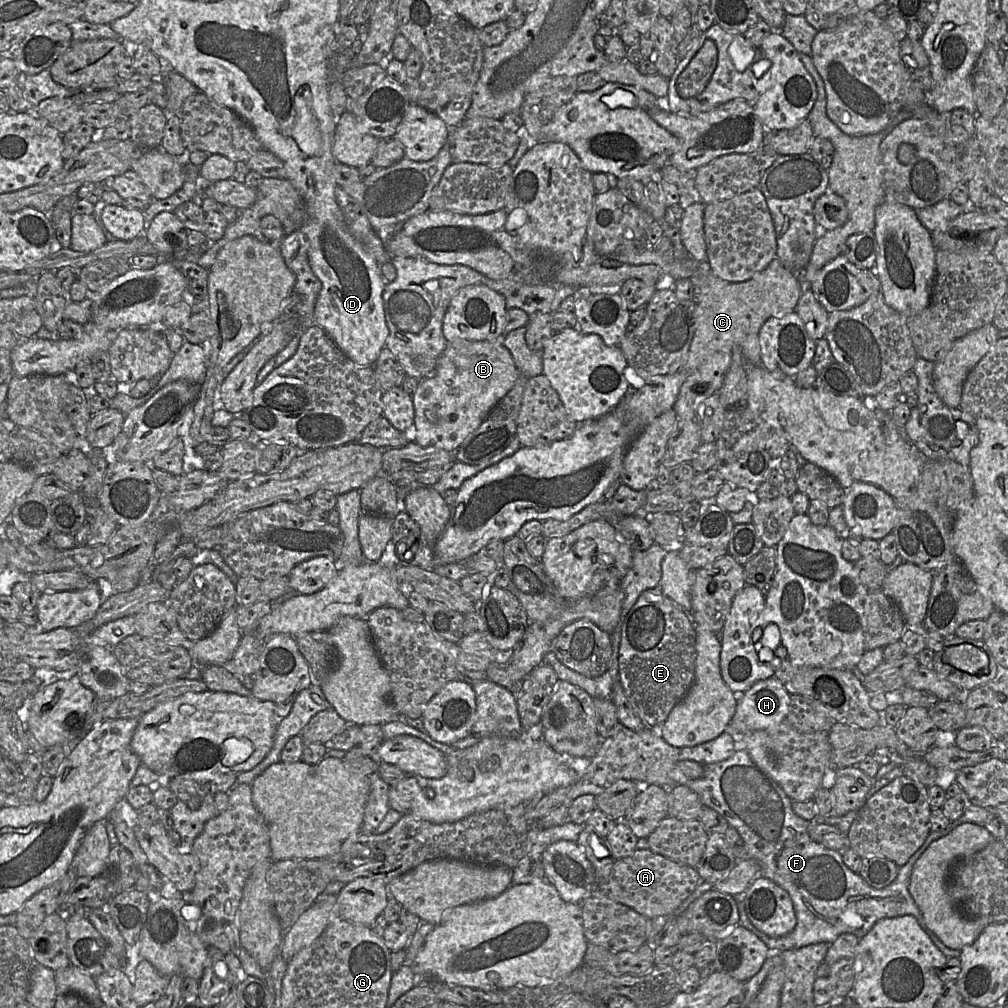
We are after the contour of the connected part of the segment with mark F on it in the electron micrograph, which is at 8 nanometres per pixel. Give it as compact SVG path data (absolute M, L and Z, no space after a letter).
M738 750L725 761L704 765L701 778L687 780L683 785L698 795L703 806L715 810L738 831L744 841L746 859L752 859L760 865L760 876L773 881L789 893L797 918L794 930L778 938L754 930L754 934L768 946L770 953L821 942L832 943L843 933L851 933L861 939L881 919L912 915L947 958L960 957L960 951L946 947L927 928L918 906L909 893L910 876L915 862L933 841L946 836L963 823L984 826L987 821L996 817L991 809L976 806L971 802L966 803L964 813L959 819L951 821L943 831L930 832L908 862L899 867L896 879L889 886L873 889L866 884L860 872L854 873L844 864L842 852L827 849L810 838L808 827L811 822L833 825L833 817L815 817L807 821L797 816L792 808L793 801L751 759L747 751Z

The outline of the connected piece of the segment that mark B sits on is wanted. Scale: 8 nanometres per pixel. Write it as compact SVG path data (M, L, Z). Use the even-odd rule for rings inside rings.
M502 340L467 341L460 345L449 345L447 352L432 370L419 379L412 396L415 410L414 424L410 432L412 441L422 447L436 447L454 452L481 425L517 380L516 362Z

